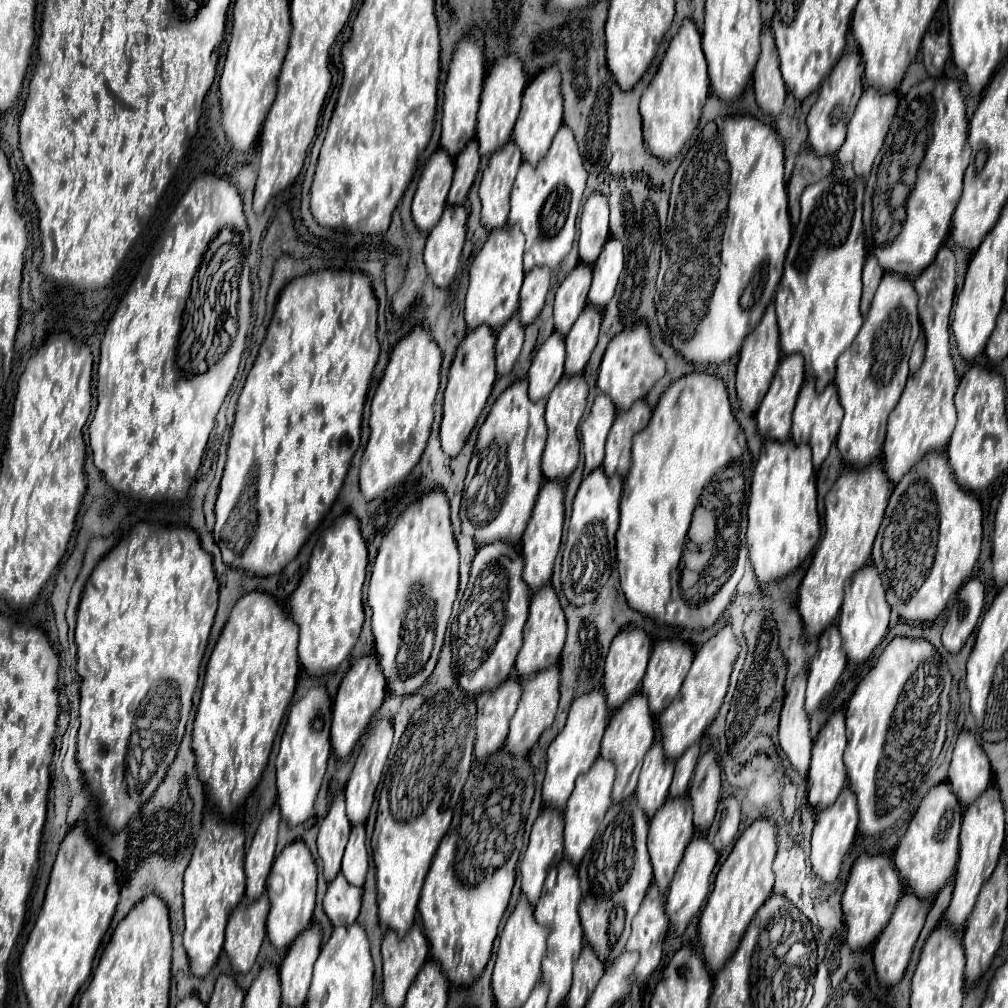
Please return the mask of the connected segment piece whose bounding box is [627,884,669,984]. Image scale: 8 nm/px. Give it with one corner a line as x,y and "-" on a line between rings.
651,884
641,910
633,918
633,930
627,942
627,950
639,952
641,956
635,966
635,976
639,984
643,984
661,962
667,928
669,920
665,916
665,898
659,894
657,886

